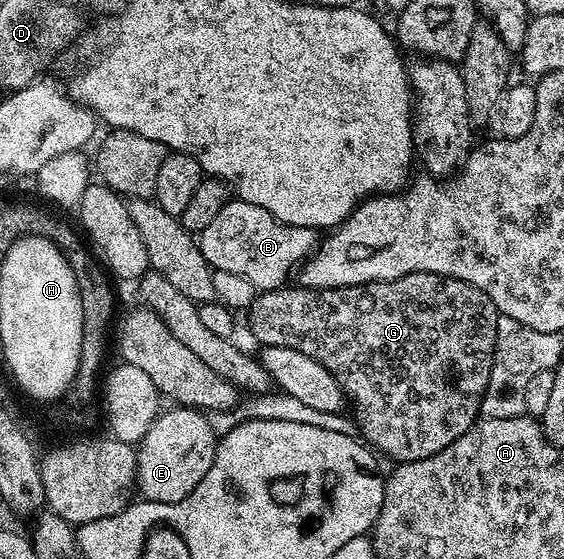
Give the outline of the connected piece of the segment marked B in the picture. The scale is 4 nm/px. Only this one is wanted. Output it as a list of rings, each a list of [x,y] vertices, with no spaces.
[[[240,198],[230,199],[223,210],[219,210],[211,226],[199,234],[201,253],[210,268],[227,270],[239,274],[251,282],[262,293],[277,288],[289,276],[289,271],[309,259],[319,243],[319,232],[315,228],[291,226],[279,222],[263,206],[255,206]]]

